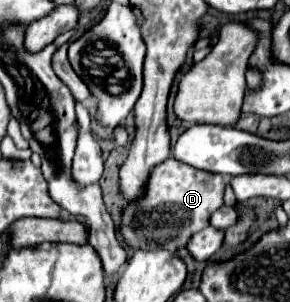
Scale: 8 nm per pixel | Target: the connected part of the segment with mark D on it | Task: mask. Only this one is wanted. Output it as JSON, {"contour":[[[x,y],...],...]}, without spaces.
{"contour":[[[168,157],[152,169],[146,199],[126,207],[122,213],[122,235],[134,249],[162,247],[168,251],[178,251],[186,247],[194,233],[210,225],[210,215],[224,205],[224,189],[224,175],[196,171],[186,163]]]}

